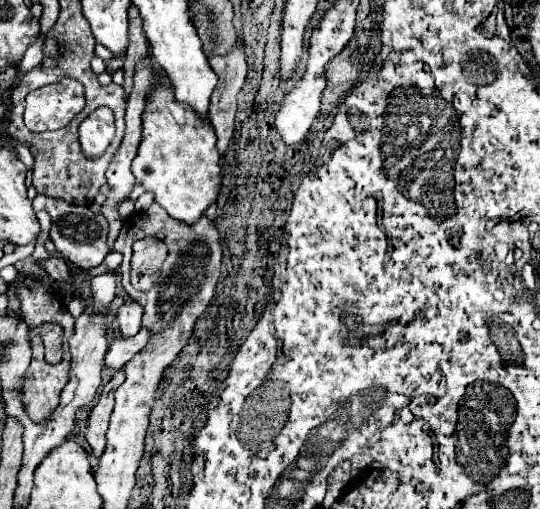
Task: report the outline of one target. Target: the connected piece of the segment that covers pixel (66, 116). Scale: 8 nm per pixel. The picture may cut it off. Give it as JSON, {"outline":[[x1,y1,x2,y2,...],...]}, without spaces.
{"outline":[[73,78,37,88,27,96,25,124,33,132,65,128,85,106,83,88]]}

